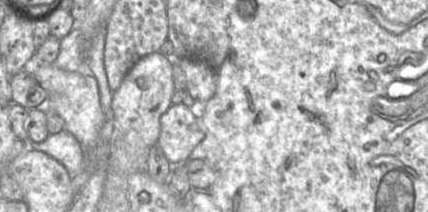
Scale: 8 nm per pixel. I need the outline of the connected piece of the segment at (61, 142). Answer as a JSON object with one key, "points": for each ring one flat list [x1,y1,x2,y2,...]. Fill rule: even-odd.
{"points":[[68,131,50,134,41,143,27,142,27,148,43,152,60,162,71,177,83,170,84,154,79,142]]}

